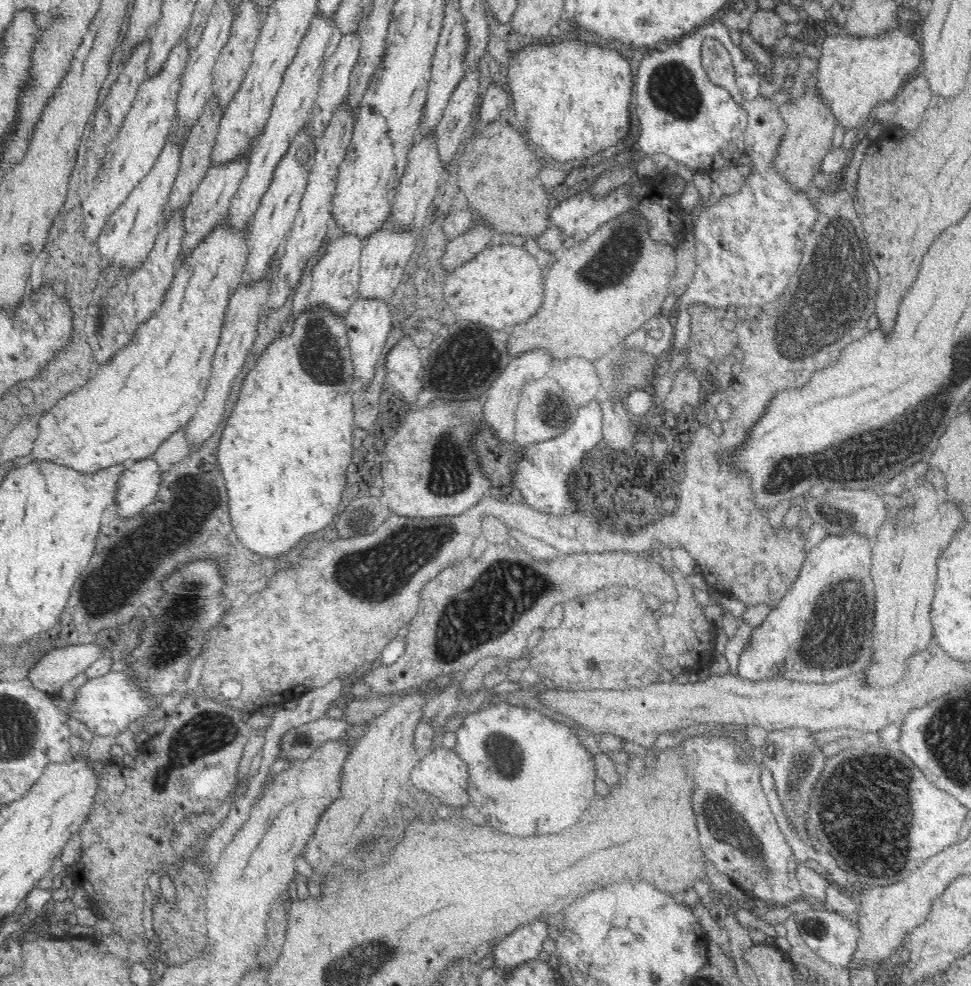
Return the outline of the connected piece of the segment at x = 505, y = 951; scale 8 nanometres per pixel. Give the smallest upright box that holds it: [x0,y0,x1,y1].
[494,922,548,968]

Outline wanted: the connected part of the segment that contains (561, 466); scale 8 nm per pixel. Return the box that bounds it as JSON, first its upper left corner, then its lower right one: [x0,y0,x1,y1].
[513,416,602,515]

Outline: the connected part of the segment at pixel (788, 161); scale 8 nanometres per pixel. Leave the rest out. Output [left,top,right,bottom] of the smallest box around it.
[772,90,837,192]

